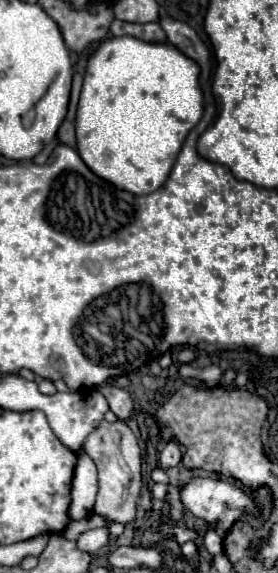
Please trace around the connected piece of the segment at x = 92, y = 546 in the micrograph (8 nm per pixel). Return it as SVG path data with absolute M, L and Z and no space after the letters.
M91 529L91 531L85 531L77 539L77 547L85 553L97 553L107 543L109 543L109 531L107 529Z

